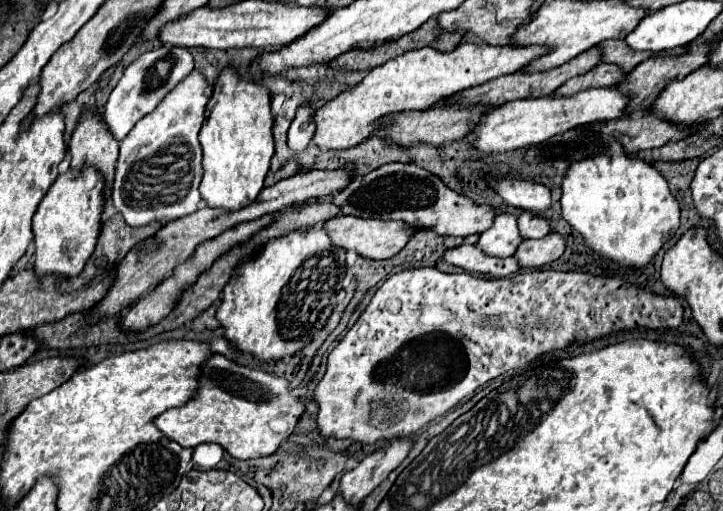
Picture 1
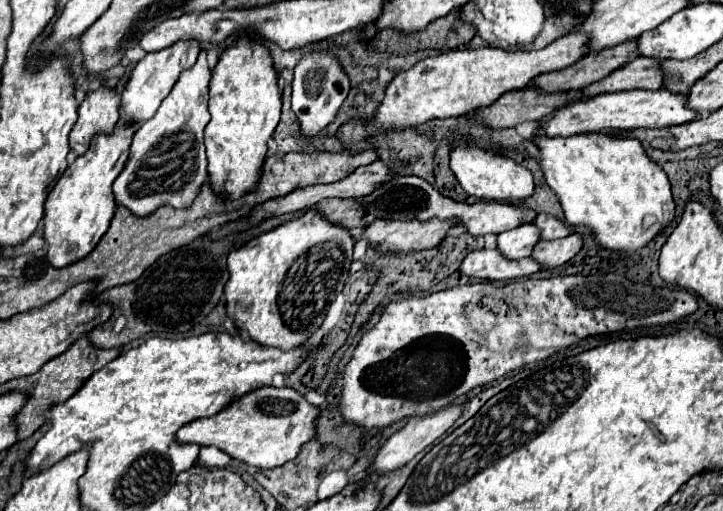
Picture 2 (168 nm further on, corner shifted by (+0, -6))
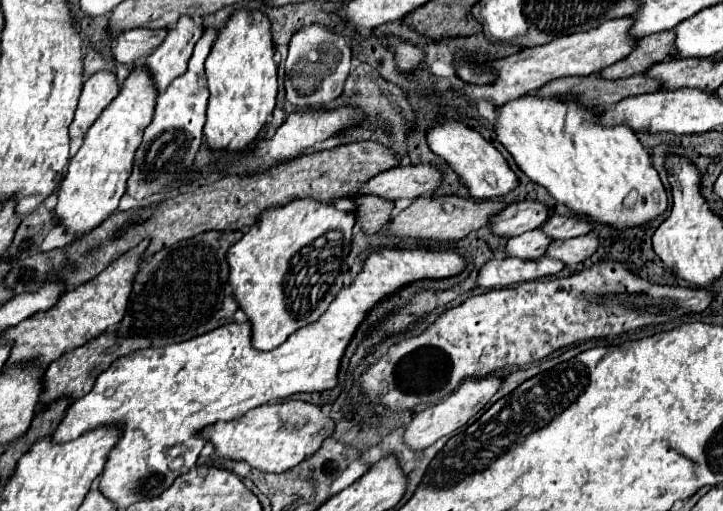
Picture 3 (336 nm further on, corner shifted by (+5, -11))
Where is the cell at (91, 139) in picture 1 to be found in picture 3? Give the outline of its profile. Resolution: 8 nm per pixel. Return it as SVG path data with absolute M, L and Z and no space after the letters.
M99 71L91 75L81 91L79 105L75 109L75 119L69 125L71 139L83 139L87 129L97 121L103 109L117 97L119 85L111 71Z

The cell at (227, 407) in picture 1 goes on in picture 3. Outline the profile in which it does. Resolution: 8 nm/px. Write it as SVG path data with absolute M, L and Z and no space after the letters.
M297 399L259 405L231 423L217 421L203 429L201 437L213 443L219 457L245 461L253 469L259 469L263 473L283 473L315 453L321 443L333 433L333 427L333 421L327 419L327 415L317 405Z

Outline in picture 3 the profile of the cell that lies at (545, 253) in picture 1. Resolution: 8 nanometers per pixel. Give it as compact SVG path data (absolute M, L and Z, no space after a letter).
M595 233L573 237L567 241L553 241L551 247L547 247L545 257L559 259L561 263L571 265L571 263L579 263L579 261L591 257L595 253L597 245L599 245L599 241L597 241Z

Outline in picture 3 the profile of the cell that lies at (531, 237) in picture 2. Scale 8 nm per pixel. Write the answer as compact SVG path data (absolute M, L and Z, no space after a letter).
M533 229L523 235L511 237L507 241L505 253L507 257L517 257L517 259L539 259L543 257L549 243L551 239L541 229Z

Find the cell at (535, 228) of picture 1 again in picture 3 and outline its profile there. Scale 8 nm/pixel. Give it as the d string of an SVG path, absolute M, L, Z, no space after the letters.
M551 215L543 225L541 231L551 239L571 239L579 235L587 235L591 231L591 223L579 217L561 217Z

